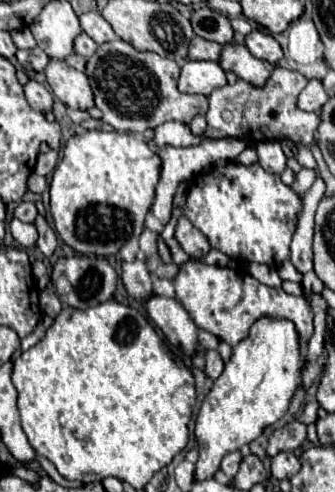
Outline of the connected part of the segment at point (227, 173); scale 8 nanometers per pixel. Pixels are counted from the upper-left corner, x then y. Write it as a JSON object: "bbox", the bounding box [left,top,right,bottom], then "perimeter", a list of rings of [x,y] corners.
{"bbox":[182,163,302,267],"perimeter":[[[228,163],[222,167],[212,169],[206,175],[200,175],[194,179],[194,183],[188,189],[186,205],[182,207],[182,213],[192,221],[196,229],[200,229],[208,243],[228,255],[230,259],[244,261],[244,263],[264,263],[278,267],[282,261],[290,259],[290,241],[296,231],[296,219],[302,211],[302,199],[280,181],[278,175],[270,175],[268,171],[262,171],[258,163],[254,165],[240,165],[240,163]]]}

